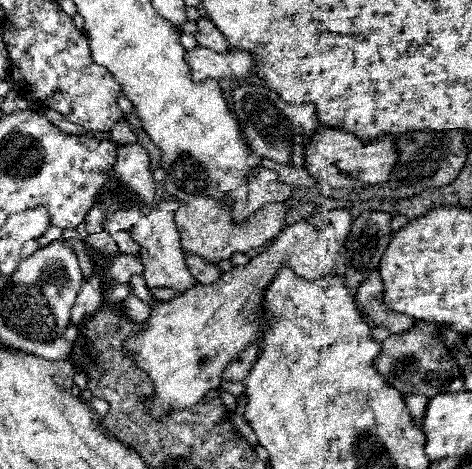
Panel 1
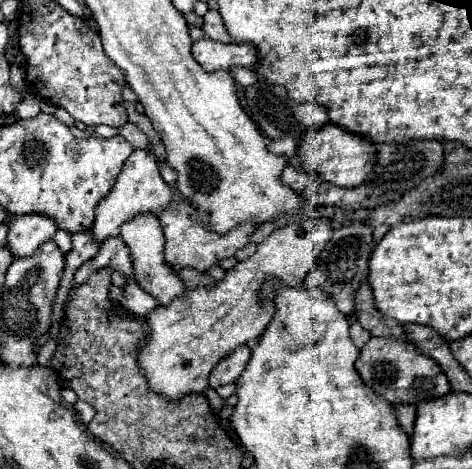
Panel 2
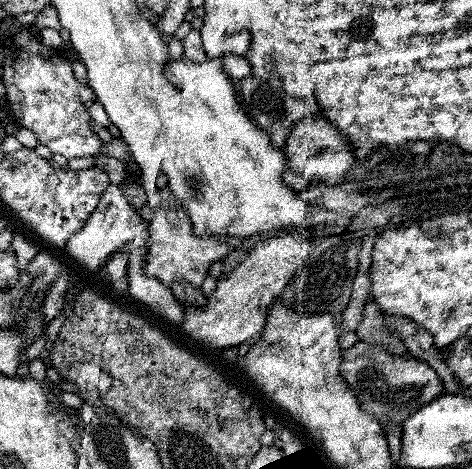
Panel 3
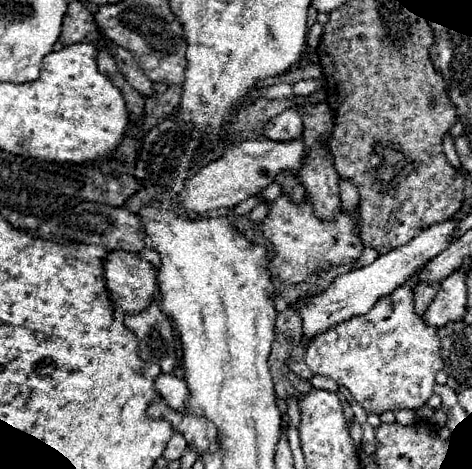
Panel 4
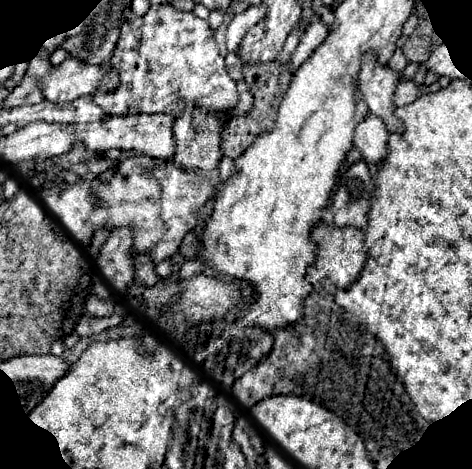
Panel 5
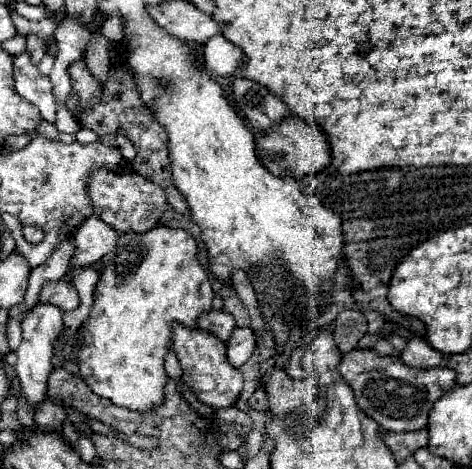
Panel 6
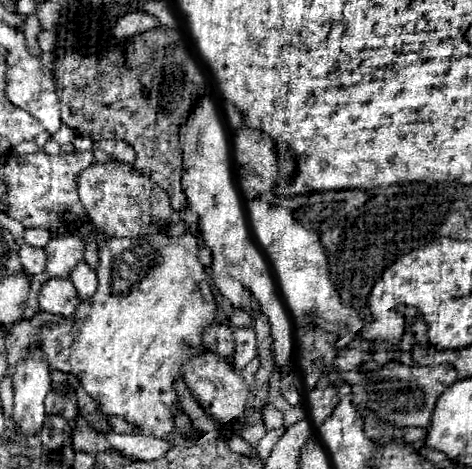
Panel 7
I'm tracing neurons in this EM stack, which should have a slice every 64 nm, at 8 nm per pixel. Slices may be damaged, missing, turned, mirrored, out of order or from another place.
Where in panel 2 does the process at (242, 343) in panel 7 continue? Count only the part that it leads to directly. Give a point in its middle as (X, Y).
(232, 365)

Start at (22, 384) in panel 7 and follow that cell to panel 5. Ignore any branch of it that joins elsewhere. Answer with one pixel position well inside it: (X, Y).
(151, 135)

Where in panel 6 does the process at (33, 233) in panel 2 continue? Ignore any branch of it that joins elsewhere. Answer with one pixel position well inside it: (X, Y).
(7, 284)

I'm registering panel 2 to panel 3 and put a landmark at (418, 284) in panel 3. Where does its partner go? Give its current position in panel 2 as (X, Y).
(419, 290)

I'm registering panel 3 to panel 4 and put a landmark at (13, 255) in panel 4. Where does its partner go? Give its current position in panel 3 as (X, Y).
(431, 121)

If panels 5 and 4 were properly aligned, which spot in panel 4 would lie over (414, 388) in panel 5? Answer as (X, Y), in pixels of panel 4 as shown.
(1, 221)

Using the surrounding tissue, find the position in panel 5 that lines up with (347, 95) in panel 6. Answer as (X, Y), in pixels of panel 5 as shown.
(405, 261)

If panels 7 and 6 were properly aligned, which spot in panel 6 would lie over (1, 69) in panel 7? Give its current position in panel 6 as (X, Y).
(4, 63)

